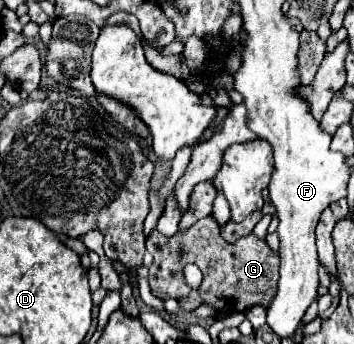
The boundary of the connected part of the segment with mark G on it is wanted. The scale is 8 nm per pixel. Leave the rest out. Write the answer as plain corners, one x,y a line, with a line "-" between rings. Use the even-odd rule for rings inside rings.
214,216
202,218
194,226
186,230
178,230
172,238
166,238
156,228
146,238
146,250
154,256
154,264
150,266
150,288
152,294
168,300
168,298
184,298
190,294
190,286
184,280
184,266
196,264
202,270
202,284
198,288
204,304
216,308
222,314
246,312
252,306
270,306
270,298
274,298
274,290
278,290
278,266
280,258
276,252
268,248
264,240
258,240
254,234
240,238
236,244
228,244
218,230
218,222

